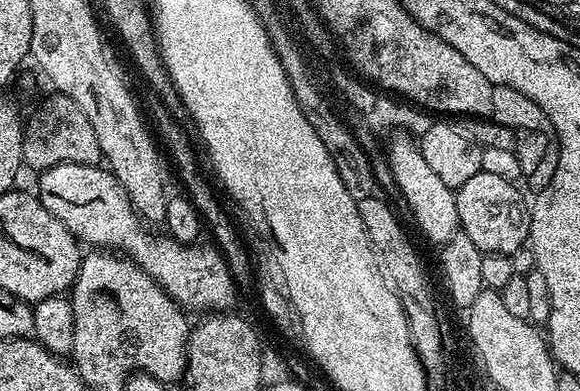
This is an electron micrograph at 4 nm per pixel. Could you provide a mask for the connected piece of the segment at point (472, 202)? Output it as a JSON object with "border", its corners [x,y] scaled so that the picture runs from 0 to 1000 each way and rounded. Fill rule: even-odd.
{"border":[[[828,440],[812,448],[805,468],[798,468],[784,488],[788,506],[788,563],[793,593],[819,621],[819,632],[829,637],[831,650],[872,650],[883,652],[900,634],[912,614],[912,535],[909,514],[898,506],[893,476],[874,458],[860,458],[860,448],[840,448]]]}

